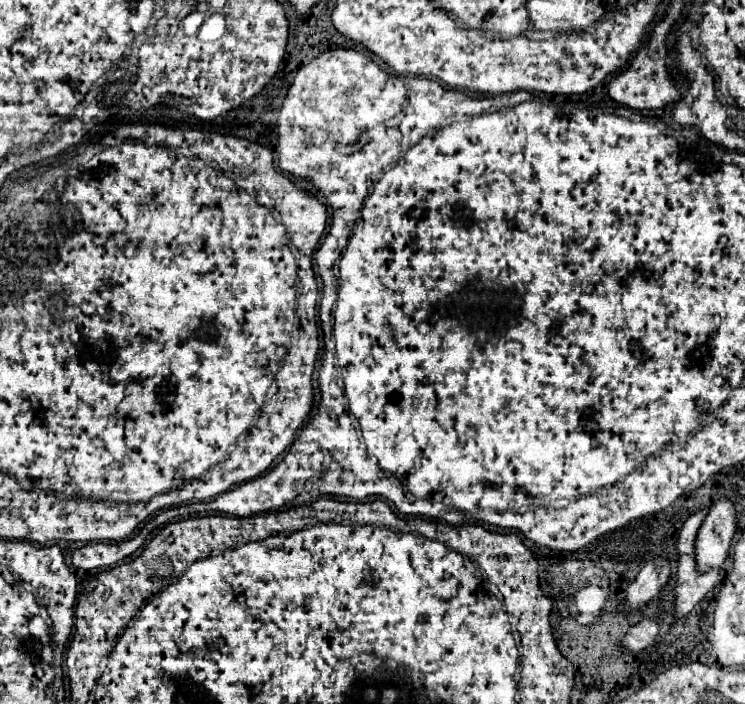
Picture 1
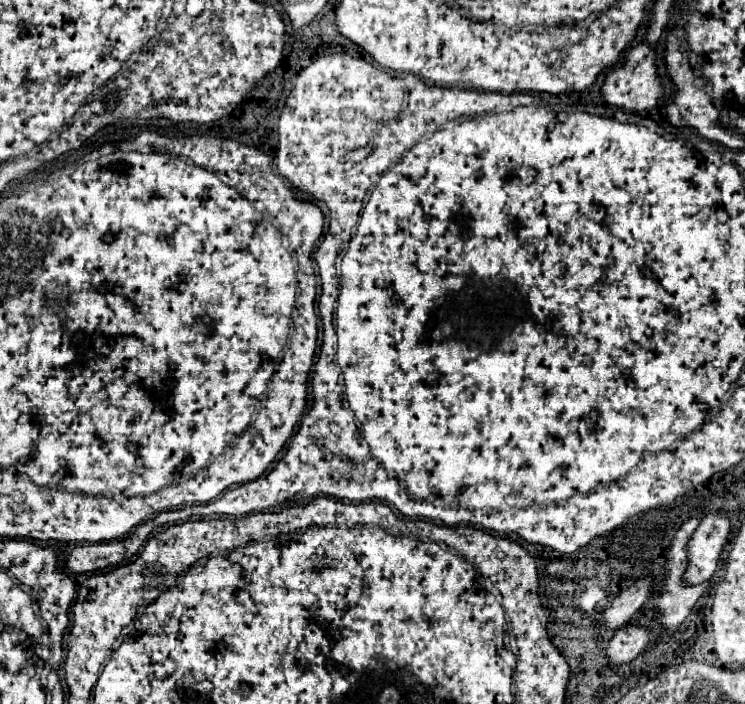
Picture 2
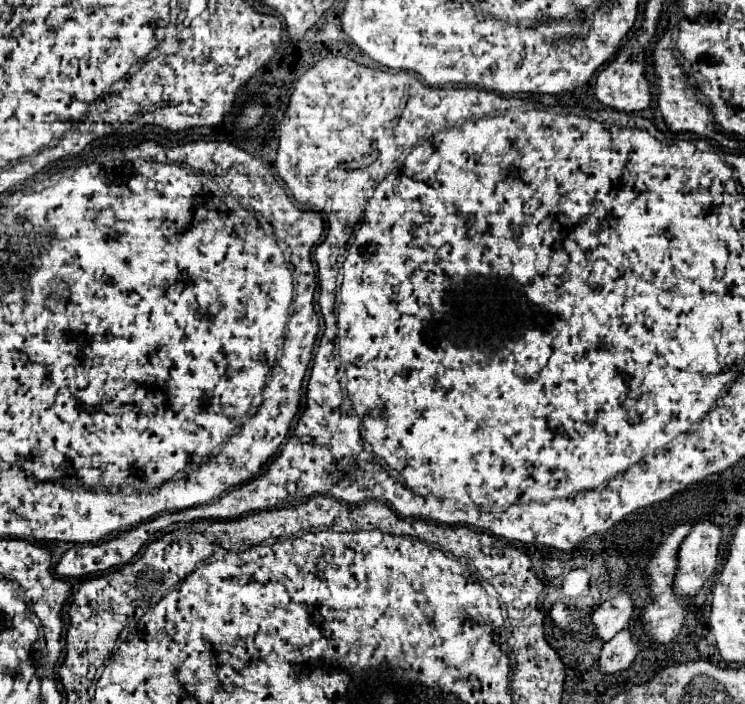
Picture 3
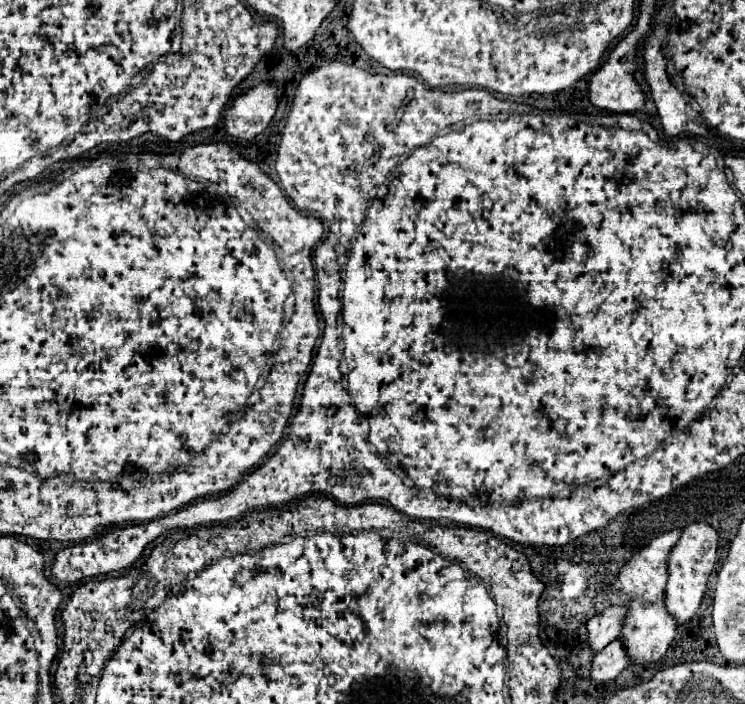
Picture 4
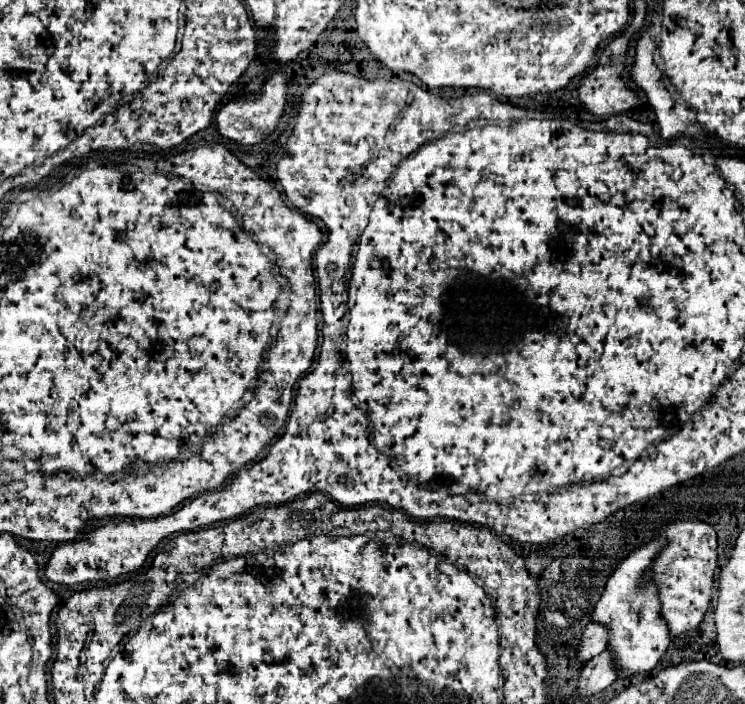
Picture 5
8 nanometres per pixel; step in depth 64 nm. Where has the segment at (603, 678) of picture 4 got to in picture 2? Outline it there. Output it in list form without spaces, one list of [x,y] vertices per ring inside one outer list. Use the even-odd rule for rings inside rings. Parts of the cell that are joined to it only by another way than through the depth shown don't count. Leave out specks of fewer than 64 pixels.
[[[624,626],[620,628],[608,648],[606,648],[606,658],[610,666],[622,666],[632,662],[646,646],[648,642],[648,632],[640,626]]]

